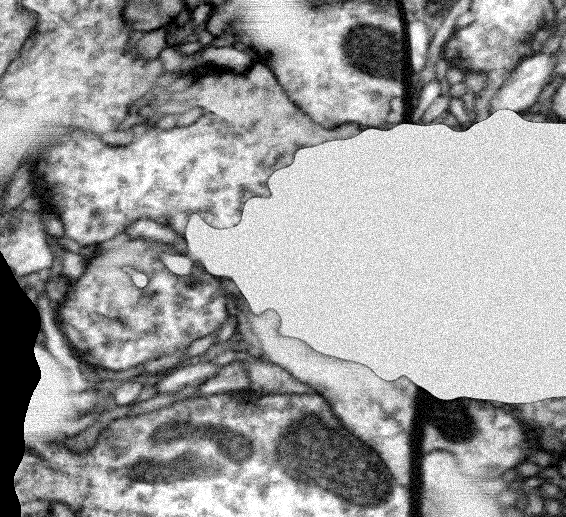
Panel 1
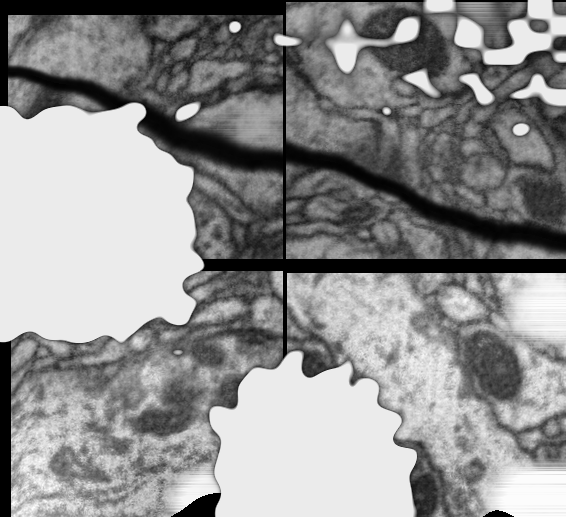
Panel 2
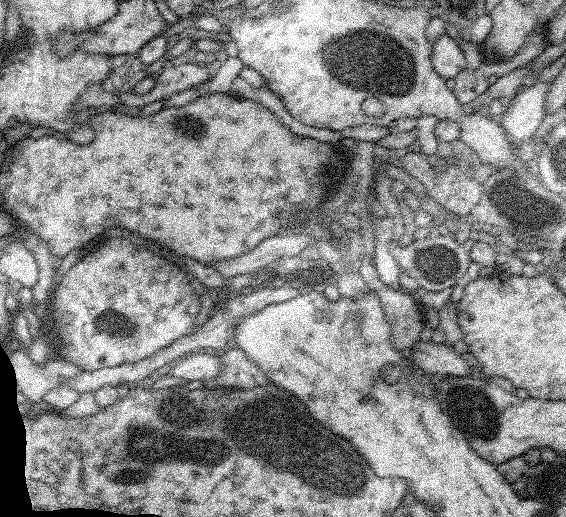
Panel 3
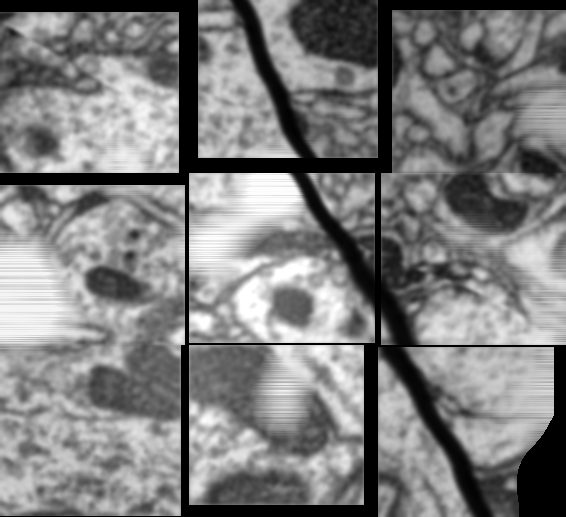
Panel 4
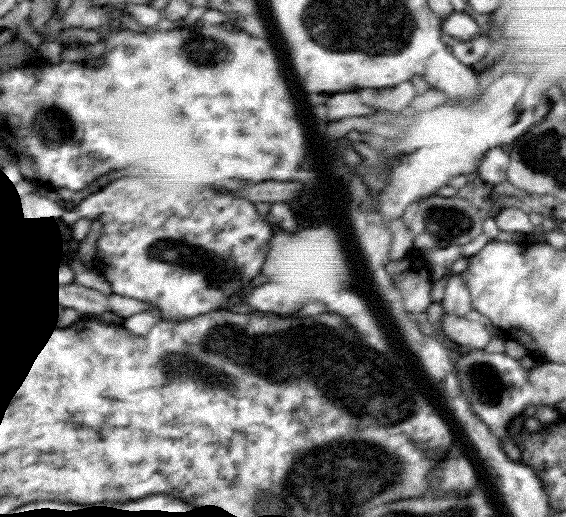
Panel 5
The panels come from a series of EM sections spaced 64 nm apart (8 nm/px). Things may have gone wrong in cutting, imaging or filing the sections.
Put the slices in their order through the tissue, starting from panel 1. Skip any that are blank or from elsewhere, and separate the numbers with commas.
1, 2, 3, 4, 5

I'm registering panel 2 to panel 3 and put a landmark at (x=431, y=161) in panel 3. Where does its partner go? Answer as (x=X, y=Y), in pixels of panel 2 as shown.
(x=456, y=144)

